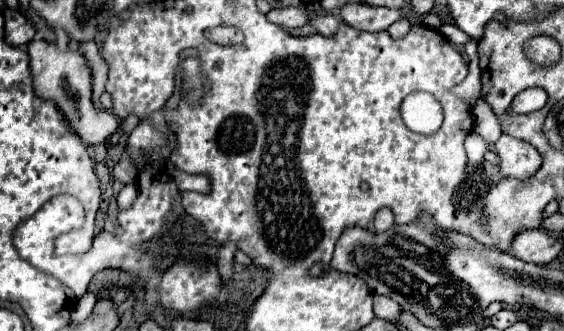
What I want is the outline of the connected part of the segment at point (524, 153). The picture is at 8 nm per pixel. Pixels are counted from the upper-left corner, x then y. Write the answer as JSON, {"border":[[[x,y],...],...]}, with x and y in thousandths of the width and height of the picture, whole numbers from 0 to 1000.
{"border":[[[890,405],[883,417],[876,453],[887,471],[887,514],[894,520],[894,532],[940,538],[961,495],[961,477],[950,447],[901,405]]]}

